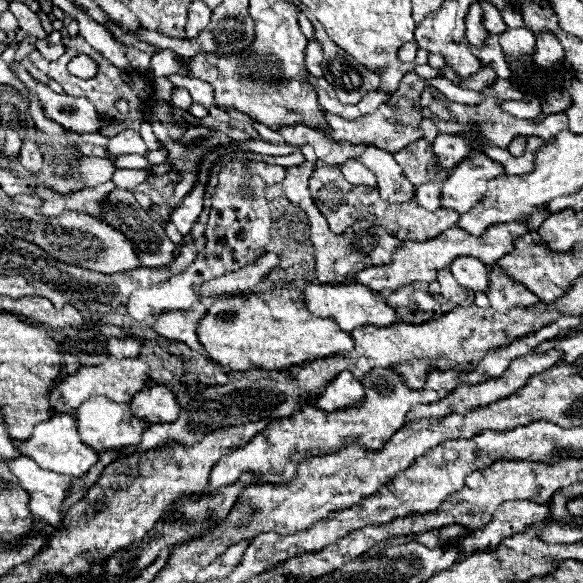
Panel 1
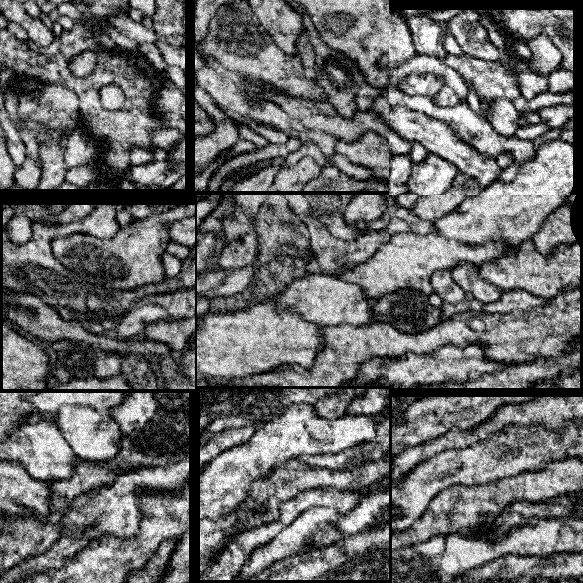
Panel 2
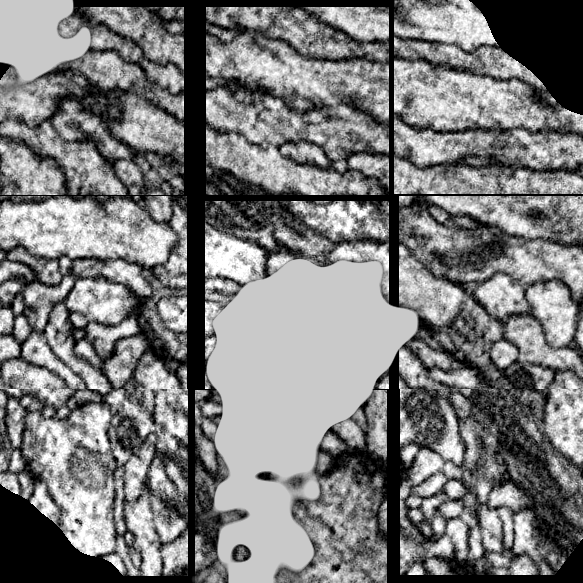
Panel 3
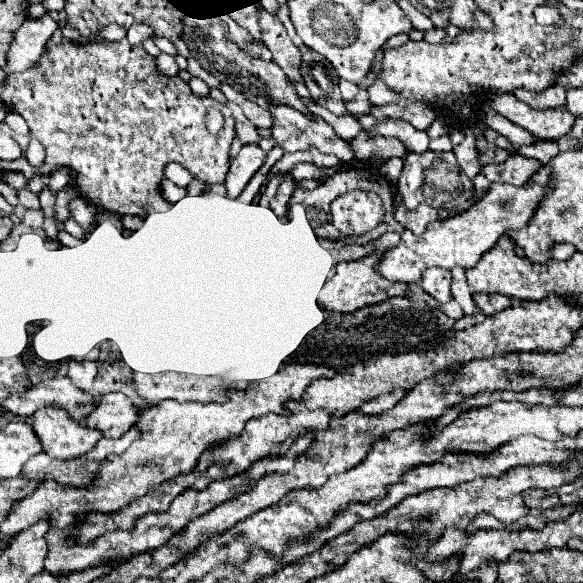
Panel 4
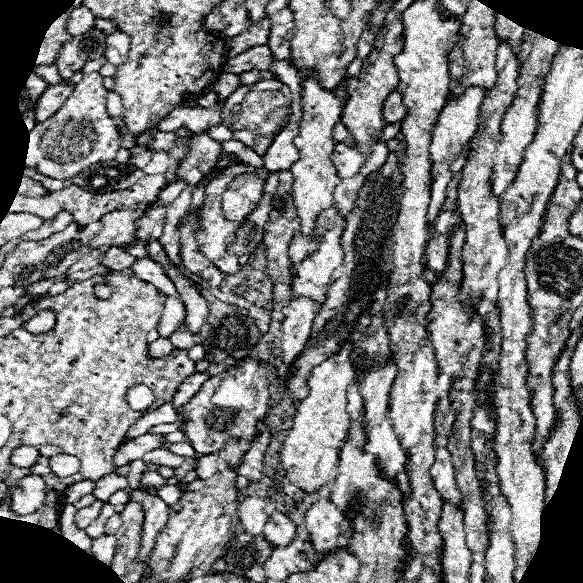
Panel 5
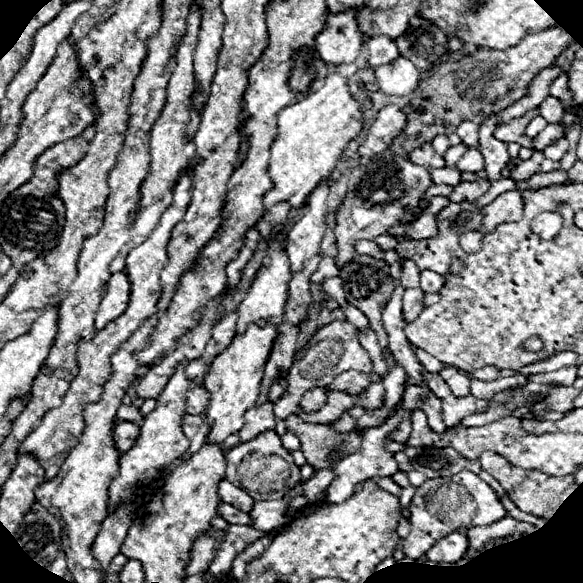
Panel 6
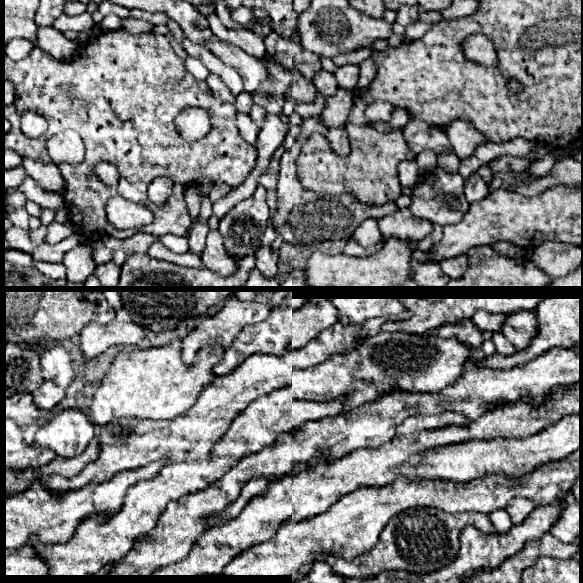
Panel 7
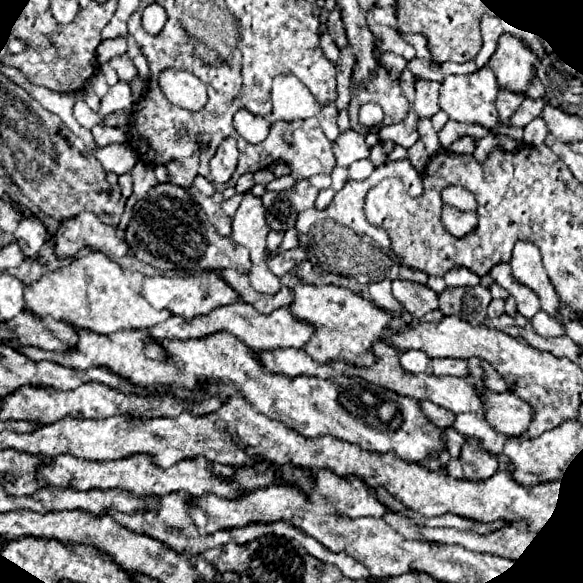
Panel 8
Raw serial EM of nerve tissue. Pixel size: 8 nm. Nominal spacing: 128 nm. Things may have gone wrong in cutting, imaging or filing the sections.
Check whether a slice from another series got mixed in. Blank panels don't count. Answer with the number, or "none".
none

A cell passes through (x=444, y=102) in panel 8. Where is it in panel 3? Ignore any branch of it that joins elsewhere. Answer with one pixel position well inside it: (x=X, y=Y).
(x=73, y=455)

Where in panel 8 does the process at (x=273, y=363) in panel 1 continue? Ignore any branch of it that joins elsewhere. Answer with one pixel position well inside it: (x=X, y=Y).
(x=94, y=294)

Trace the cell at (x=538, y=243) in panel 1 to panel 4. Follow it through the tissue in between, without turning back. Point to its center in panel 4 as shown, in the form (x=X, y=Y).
(x=500, y=271)

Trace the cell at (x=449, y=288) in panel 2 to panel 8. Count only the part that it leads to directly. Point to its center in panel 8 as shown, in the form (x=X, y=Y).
(x=416, y=361)

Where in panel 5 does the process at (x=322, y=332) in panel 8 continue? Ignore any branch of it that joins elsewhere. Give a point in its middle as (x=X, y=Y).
(x=316, y=178)

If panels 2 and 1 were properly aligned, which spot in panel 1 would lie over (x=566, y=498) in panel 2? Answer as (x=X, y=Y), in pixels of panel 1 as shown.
(x=563, y=490)

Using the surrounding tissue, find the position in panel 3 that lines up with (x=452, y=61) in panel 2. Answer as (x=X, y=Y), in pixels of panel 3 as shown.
(x=2, y=380)

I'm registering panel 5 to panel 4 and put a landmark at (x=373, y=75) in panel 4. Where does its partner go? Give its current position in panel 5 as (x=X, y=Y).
(x=131, y=125)

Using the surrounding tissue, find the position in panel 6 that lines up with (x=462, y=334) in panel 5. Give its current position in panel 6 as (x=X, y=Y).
(x=144, y=196)

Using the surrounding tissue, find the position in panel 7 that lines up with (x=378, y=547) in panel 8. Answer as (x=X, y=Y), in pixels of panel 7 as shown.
(x=497, y=468)

